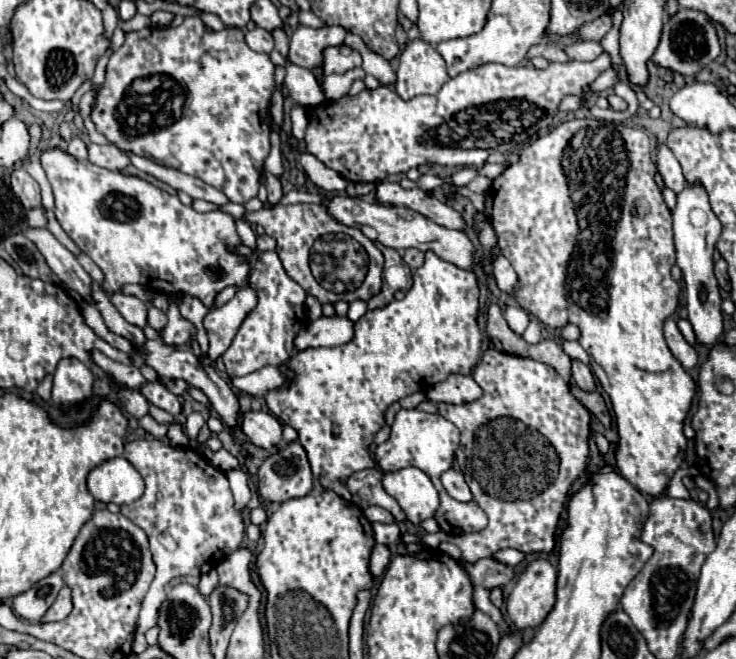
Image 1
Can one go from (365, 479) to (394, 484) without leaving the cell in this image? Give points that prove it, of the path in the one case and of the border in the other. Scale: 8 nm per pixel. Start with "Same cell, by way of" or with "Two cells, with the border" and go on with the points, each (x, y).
Two cells, with the border (384, 473), (382, 479), (383, 488), (385, 488), (387, 494), (390, 494), (399, 503), (399, 506), (401, 506), (405, 513), (407, 524)

